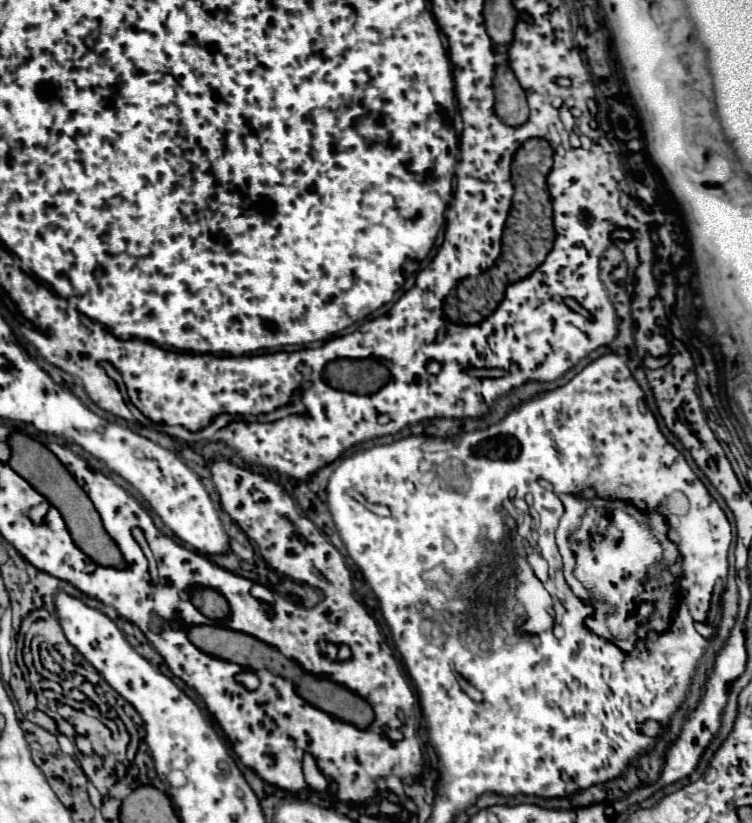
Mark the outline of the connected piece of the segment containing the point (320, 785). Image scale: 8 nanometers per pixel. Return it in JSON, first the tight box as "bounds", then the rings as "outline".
{"bounds":[303,753,329,791],"outline":[[[309,753],[303,755],[303,773],[305,773],[307,785],[309,785],[313,791],[327,791],[329,783],[327,783],[327,779],[325,779],[325,775],[319,771],[315,759],[313,759]]]}

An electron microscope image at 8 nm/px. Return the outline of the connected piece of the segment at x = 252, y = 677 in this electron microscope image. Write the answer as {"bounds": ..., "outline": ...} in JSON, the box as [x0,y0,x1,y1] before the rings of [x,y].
{"bounds":[235,671,259,689],"outline":[[[241,671],[241,673],[237,673],[235,679],[241,685],[245,685],[247,689],[257,689],[257,685],[259,685],[259,679],[257,679],[257,675],[253,671]]]}

